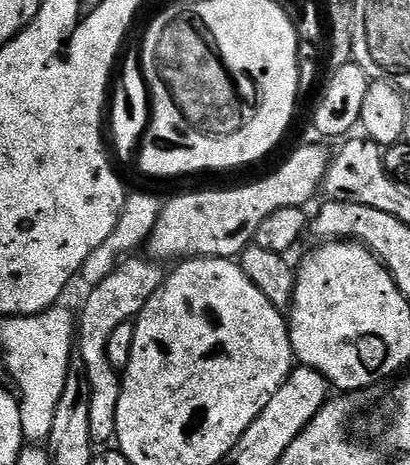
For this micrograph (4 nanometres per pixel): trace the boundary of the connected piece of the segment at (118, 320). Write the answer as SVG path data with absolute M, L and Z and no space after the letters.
M127 258L119 264L111 276L104 282L93 285L86 296L86 305L82 308L82 316L76 320L76 352L84 362L87 371L88 386L91 390L89 403L89 429L95 445L106 444L116 437L116 406L120 406L120 390L122 378L112 362L108 362L108 338L112 338L112 330L116 326L131 323L147 304L152 294L161 286L164 279L163 265L158 262L145 264L138 258Z

